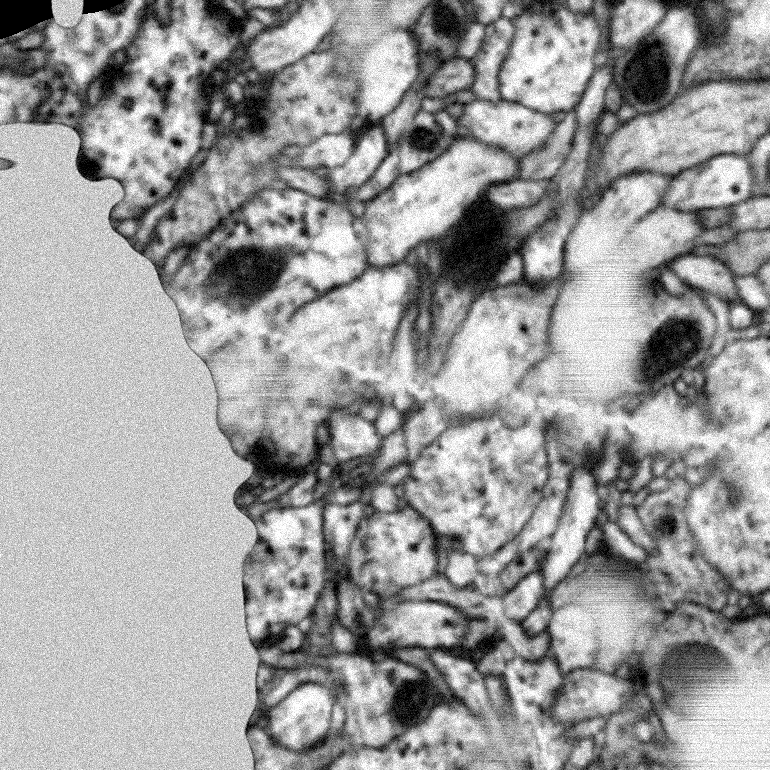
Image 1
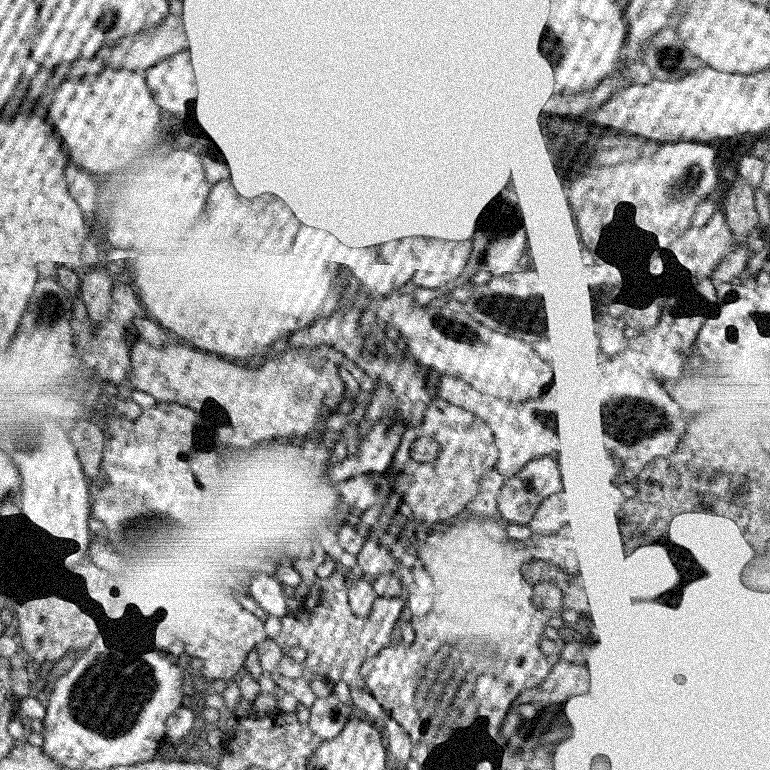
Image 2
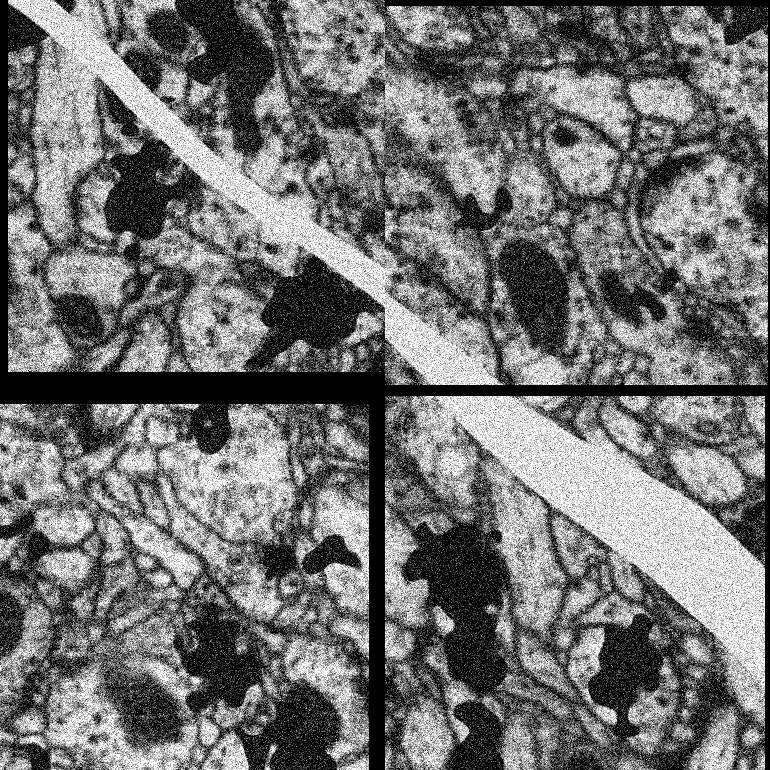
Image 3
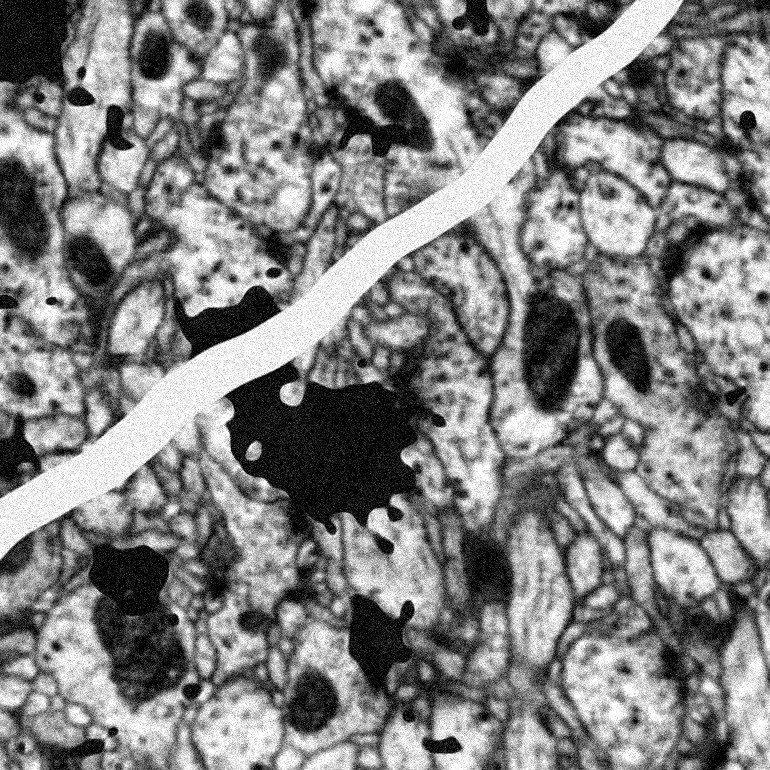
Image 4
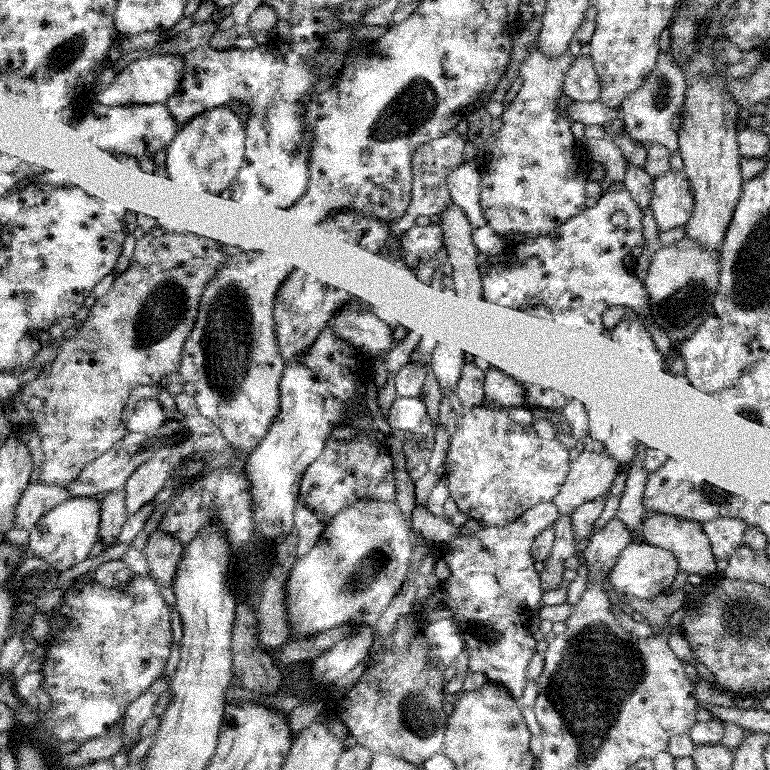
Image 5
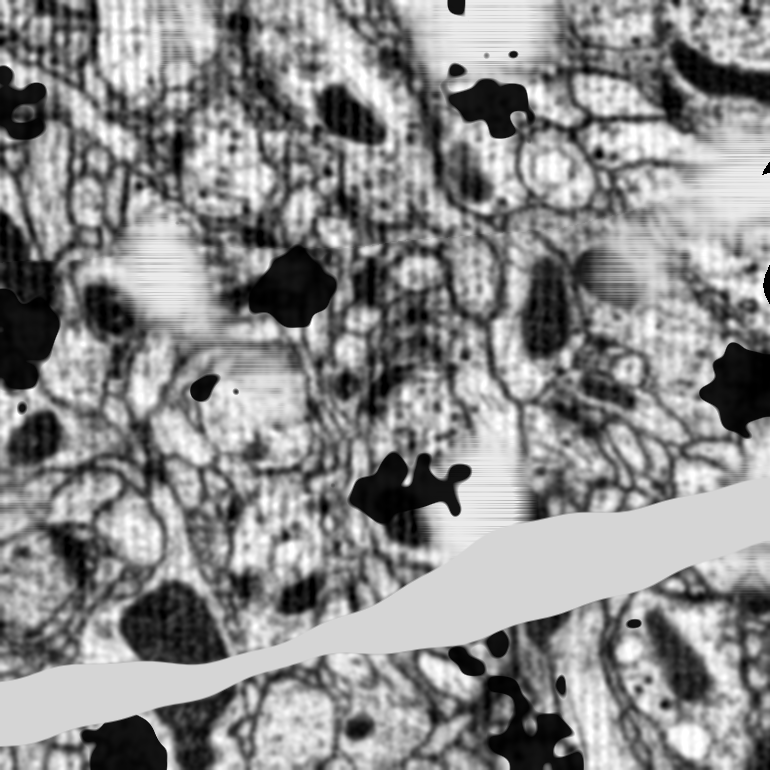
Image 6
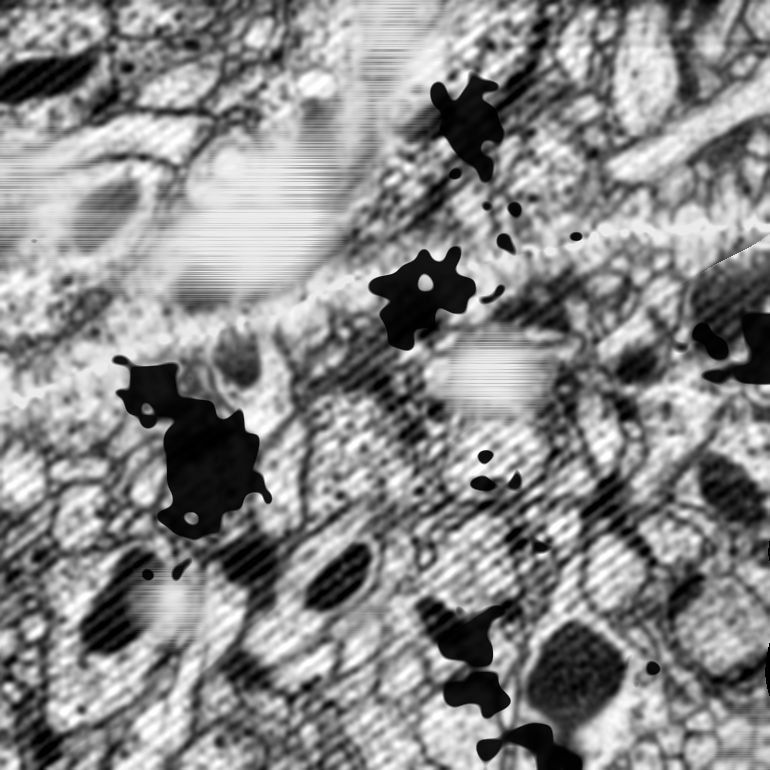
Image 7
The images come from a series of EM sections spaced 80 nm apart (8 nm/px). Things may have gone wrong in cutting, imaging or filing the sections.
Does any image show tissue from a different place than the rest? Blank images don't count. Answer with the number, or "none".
2

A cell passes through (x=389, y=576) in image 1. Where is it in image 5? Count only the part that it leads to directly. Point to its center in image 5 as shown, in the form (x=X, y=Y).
(x=560, y=281)

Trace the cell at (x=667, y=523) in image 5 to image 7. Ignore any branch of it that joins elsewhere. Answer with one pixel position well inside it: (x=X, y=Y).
(x=668, y=544)

